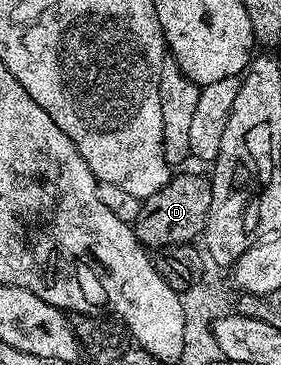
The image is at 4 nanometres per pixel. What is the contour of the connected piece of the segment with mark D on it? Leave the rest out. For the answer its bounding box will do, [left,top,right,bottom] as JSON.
[131,171,211,249]

